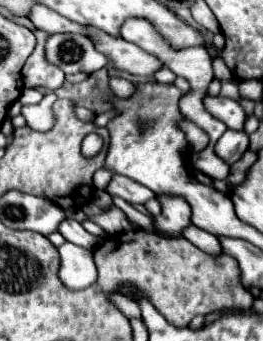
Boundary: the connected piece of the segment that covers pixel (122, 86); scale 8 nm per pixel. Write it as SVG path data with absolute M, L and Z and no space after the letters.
M109 77L108 84L112 92L121 99L129 98L135 92L134 85L123 78Z

